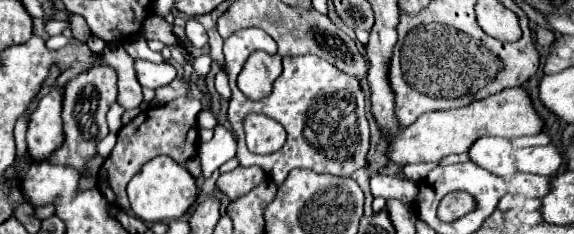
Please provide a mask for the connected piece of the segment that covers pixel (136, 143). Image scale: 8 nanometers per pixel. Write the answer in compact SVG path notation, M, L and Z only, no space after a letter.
M176 98L164 106L148 108L140 112L130 124L122 126L118 132L118 142L110 156L104 160L98 176L98 190L106 196L110 206L116 206L124 212L130 212L130 202L126 196L126 184L132 180L132 176L154 156L170 156L180 164L186 164L190 158L198 154L198 124L196 116L202 110L200 100L194 98Z

